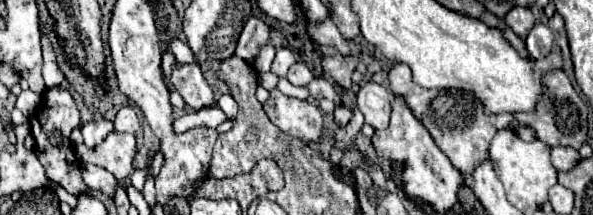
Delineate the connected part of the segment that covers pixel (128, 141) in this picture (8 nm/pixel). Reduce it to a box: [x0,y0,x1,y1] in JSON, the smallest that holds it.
[75,132,138,180]

